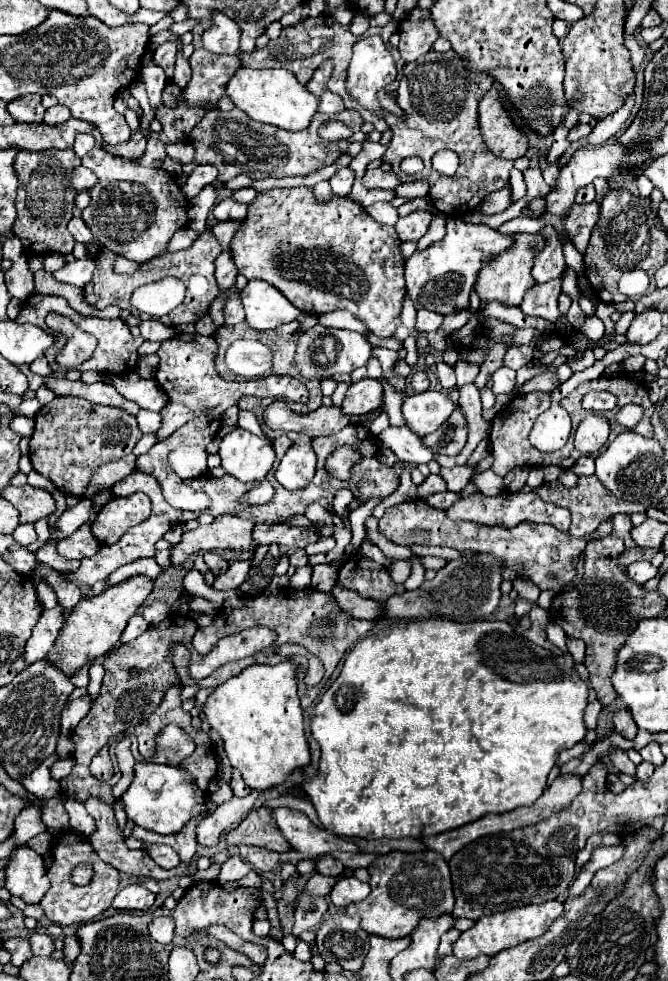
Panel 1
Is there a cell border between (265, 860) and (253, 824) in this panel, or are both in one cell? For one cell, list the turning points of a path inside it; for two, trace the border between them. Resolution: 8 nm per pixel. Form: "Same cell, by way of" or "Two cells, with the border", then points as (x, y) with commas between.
Two cells, with the border (238, 846), (245, 844), (253, 845), (256, 847), (261, 847), (263, 850), (275, 851), (280, 854)

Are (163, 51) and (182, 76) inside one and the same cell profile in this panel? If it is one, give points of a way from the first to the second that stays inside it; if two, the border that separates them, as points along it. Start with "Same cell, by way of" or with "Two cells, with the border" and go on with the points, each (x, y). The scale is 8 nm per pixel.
Two cells, with the border (172, 81), (174, 76), (174, 68), (177, 54), (177, 45), (175, 42)

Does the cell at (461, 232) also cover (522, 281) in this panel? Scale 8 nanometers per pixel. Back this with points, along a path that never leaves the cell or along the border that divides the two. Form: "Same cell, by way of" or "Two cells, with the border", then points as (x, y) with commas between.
Two cells, with the border (476, 285), (480, 271), (485, 264), (488, 264), (500, 253), (515, 247), (516, 234)

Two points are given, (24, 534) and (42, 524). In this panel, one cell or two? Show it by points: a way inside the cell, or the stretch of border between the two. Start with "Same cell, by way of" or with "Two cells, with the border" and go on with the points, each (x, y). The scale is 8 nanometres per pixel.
Two cells, with the border (27, 546), (33, 545), (34, 542), (36, 542), (37, 540), (37, 533), (35, 531), (34, 524)

